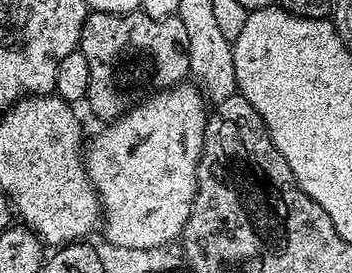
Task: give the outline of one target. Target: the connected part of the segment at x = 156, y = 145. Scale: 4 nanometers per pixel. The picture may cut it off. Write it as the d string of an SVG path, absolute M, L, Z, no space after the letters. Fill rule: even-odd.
M183 82L147 96L117 120L109 121L103 127L106 129L96 133L94 141L85 145L86 173L104 209L106 242L120 247L160 247L175 243L181 237L190 217L190 195L198 176L207 119L208 100L201 87L194 82Z

